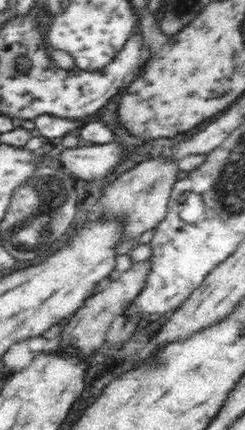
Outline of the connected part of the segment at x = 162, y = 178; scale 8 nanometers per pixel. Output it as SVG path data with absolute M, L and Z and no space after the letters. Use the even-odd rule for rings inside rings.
M160 156L157 159L147 160L145 164L137 164L133 170L121 174L107 190L104 192L105 205L103 206L104 216L124 216L126 225L122 234L122 242L135 238L153 230L166 217L167 209L170 206L170 194L174 184L179 180L178 172L179 160L164 158Z

